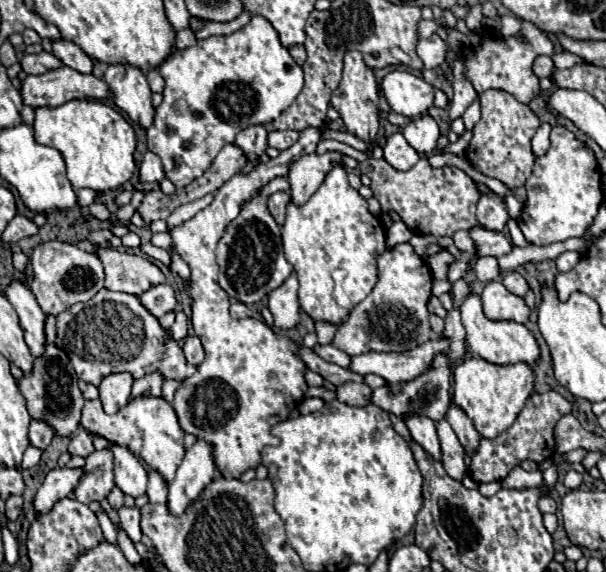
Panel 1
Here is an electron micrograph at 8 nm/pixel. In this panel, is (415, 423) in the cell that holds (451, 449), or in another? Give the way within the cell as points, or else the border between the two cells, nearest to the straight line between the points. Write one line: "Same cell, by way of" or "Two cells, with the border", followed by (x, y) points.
Two cells, with the border (435, 422), (436, 431), (440, 442), (441, 460)

